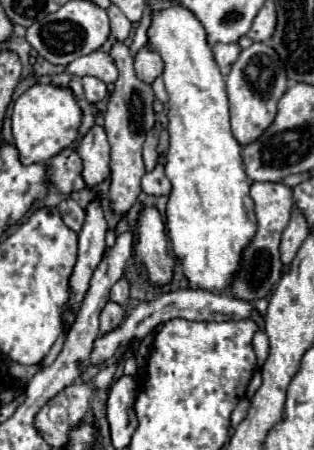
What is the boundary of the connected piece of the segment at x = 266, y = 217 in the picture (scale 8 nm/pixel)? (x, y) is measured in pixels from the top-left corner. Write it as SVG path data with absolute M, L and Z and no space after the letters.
M253 183L251 185L251 199L255 203L255 215L257 215L257 233L251 239L251 243L245 247L241 255L241 265L229 285L229 295L241 301L255 301L255 299L265 299L273 293L277 281L281 279L283 273L283 263L281 263L281 253L279 253L279 243L281 243L281 233L289 221L289 213L293 209L293 197L291 189L285 187L283 183Z

